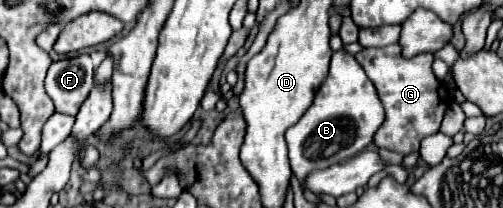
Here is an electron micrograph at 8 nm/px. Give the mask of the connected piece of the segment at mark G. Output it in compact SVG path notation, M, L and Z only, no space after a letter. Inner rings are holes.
M390 44L384 48L364 48L356 54L356 60L374 82L386 110L384 124L374 134L374 144L378 148L396 150L402 154L418 150L424 136L438 132L442 116L448 108L448 90L432 72L434 54L424 52L404 58L400 44Z

